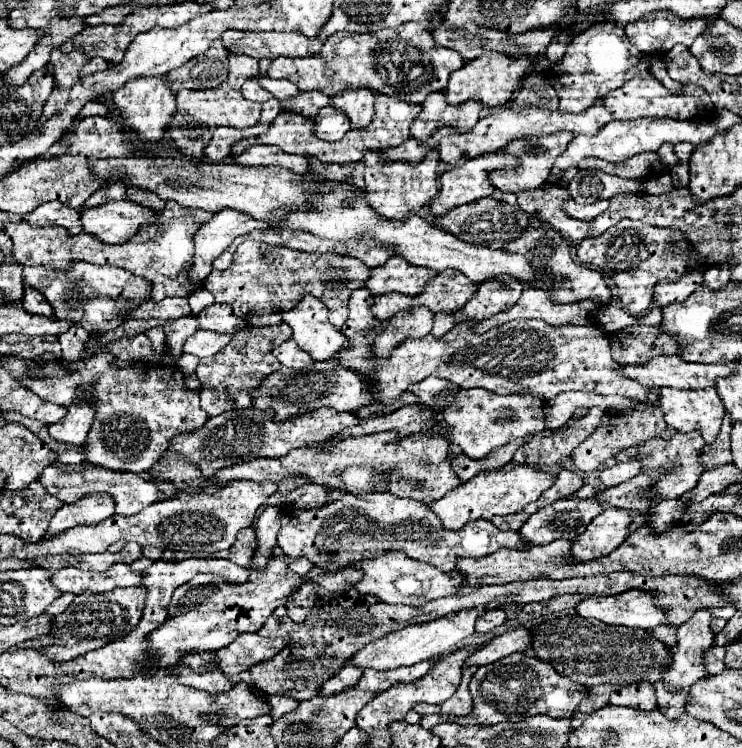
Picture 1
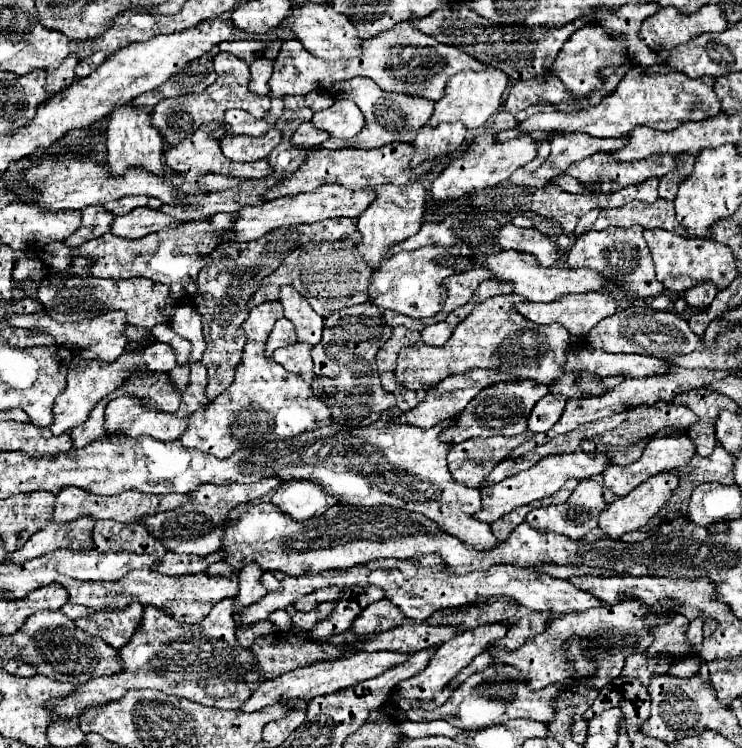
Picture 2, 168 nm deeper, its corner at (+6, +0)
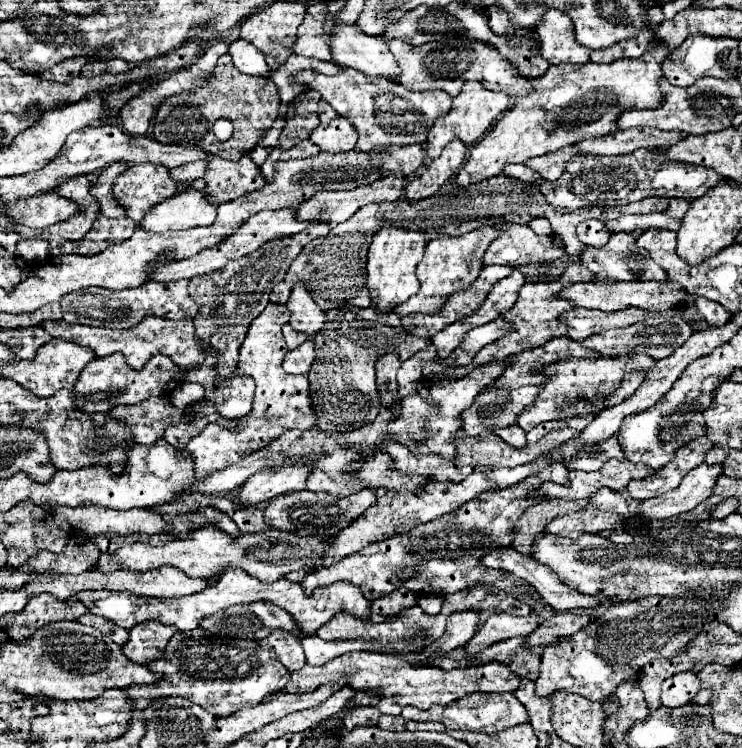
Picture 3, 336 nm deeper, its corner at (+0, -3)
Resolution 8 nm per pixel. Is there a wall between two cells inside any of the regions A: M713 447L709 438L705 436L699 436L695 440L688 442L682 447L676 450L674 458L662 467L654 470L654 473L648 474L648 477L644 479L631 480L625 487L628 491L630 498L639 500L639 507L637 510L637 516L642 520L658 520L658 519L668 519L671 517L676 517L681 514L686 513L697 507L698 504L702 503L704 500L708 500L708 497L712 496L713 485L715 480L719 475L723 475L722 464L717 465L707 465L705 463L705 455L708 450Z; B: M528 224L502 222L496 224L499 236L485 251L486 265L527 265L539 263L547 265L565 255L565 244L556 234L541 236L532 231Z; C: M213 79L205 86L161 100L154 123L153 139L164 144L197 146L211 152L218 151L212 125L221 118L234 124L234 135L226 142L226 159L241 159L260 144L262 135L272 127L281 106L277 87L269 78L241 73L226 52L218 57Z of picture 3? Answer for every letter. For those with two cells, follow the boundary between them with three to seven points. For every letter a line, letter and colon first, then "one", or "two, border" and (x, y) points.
A: two, border (704, 462), (692, 468), (673, 489), (639, 502)
B: one
C: one

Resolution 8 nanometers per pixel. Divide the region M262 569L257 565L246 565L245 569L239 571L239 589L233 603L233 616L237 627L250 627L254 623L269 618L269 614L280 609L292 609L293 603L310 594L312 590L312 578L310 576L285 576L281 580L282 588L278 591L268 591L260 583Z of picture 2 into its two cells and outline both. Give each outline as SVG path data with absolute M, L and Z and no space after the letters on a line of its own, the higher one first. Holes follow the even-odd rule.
M255 564L246 565L245 569L239 571L239 589L233 603L233 616L237 627L241 627L241 614L245 609L249 609L250 605L254 605L269 592L260 583L262 573L262 569L259 569Z
M285 576L281 580L282 588L269 591L258 602L250 605L241 614L241 627L250 627L254 623L269 618L269 614L280 609L292 609L293 603L310 594L312 578L310 576Z

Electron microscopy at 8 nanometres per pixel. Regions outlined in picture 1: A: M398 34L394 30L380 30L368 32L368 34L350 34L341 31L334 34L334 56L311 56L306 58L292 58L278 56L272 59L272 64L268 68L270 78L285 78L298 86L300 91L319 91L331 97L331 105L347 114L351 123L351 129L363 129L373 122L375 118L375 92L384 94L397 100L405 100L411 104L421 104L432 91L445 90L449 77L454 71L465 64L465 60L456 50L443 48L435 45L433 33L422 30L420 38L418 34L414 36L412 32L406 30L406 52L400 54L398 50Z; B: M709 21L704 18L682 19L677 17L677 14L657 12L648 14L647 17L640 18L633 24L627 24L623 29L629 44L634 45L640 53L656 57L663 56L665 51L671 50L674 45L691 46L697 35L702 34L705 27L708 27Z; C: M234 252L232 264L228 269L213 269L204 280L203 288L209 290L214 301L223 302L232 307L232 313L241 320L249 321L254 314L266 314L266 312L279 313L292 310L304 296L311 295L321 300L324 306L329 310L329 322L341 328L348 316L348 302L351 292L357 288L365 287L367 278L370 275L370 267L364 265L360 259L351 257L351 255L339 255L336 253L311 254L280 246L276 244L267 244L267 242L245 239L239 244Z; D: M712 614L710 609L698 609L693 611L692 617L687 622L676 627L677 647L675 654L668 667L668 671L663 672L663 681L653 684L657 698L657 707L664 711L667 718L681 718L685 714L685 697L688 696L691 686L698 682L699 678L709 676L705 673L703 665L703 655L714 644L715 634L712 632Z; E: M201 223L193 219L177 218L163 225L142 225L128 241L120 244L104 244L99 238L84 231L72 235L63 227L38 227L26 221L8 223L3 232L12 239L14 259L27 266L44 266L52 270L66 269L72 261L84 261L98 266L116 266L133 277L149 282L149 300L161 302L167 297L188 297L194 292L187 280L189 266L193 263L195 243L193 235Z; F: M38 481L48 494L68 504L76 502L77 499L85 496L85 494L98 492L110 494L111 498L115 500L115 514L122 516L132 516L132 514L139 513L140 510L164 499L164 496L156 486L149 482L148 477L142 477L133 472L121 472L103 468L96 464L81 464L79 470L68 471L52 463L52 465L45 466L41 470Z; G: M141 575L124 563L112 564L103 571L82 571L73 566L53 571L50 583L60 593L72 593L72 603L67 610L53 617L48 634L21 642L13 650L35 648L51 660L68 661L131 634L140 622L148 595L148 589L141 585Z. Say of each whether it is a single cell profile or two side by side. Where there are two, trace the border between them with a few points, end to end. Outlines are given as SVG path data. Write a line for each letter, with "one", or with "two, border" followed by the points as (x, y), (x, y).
A: two, border (375, 91), (368, 86), (349, 86), (331, 97)
B: one
C: one
D: one
E: one
F: one
G: two, border (141, 585), (119, 586), (101, 593), (82, 592), (73, 595)

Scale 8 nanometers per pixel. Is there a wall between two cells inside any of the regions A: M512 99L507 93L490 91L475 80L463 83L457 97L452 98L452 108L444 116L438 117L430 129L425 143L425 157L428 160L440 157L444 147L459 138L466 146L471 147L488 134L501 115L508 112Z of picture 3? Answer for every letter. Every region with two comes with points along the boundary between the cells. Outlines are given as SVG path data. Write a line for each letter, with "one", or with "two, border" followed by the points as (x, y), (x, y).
A: one

